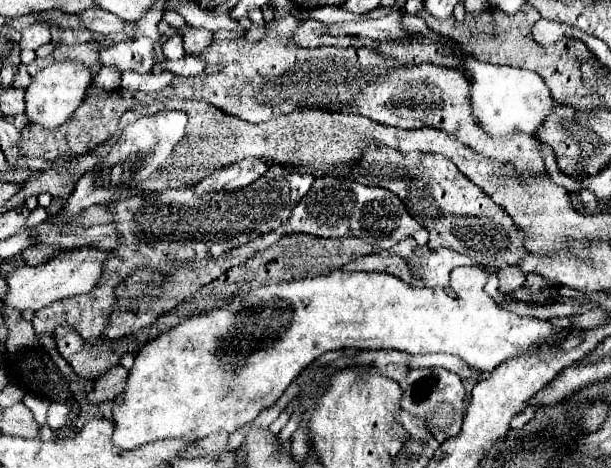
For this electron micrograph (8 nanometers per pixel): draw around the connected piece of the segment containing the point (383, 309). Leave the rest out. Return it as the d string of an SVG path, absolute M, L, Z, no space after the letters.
M455 267L451 271L451 289L457 297L449 297L441 287L431 289L409 285L389 273L337 269L329 275L273 283L249 293L239 293L229 305L213 309L201 317L185 319L181 325L149 341L137 353L135 365L129 371L127 389L115 399L113 445L119 449L137 449L145 443L167 437L189 437L195 441L215 431L233 433L273 405L307 365L333 349L397 349L411 355L449 353L461 357L467 365L483 373L491 373L503 361L513 359L547 339L559 337L557 345L561 349L571 349L583 341L583 329L579 327L557 329L551 321L519 317L499 307L483 290L487 279L489 273L483 267Z

